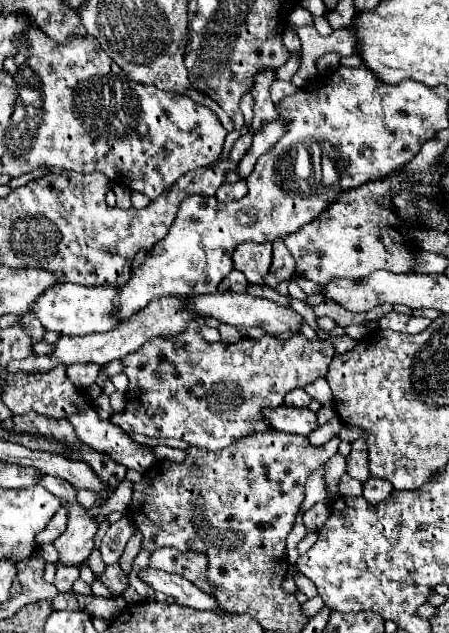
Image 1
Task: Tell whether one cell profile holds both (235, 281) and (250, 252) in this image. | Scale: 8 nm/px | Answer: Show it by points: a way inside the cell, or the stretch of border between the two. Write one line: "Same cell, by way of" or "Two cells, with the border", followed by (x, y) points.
Two cells, with the border (233, 268), (244, 273), (246, 279), (249, 282)

